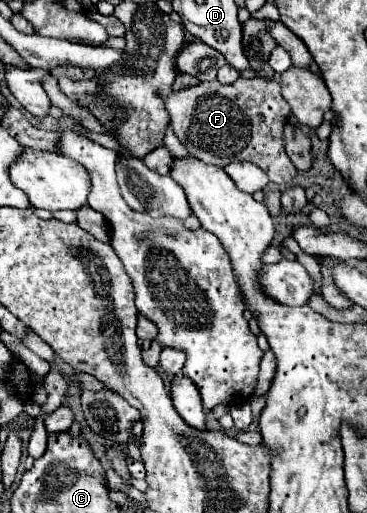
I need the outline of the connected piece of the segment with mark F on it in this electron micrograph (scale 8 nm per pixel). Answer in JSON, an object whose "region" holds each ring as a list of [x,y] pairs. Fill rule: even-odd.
{"region":[[[239,78],[235,84],[223,86],[221,82],[199,82],[197,86],[171,92],[165,96],[165,110],[169,110],[169,120],[173,126],[173,132],[177,134],[179,142],[189,150],[191,156],[203,160],[205,164],[213,166],[225,166],[231,162],[253,162],[257,164],[271,182],[275,184],[291,184],[291,180],[297,176],[297,168],[289,160],[289,156],[283,150],[283,124],[287,122],[291,110],[281,94],[281,84],[275,80],[263,80],[263,78]]]}

